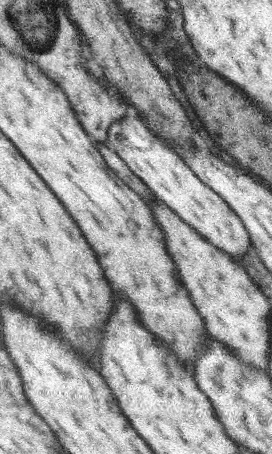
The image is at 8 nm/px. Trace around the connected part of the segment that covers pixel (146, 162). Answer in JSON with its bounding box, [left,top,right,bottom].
[107,113,250,260]

